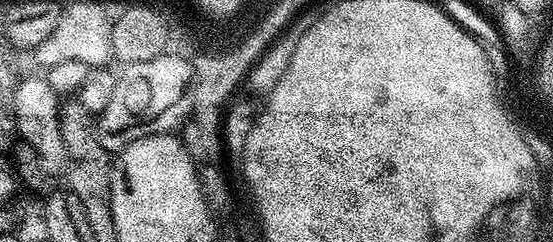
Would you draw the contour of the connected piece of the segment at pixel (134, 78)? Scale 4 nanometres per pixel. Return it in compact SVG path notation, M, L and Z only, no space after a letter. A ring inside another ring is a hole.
M164 55L128 63L121 69L116 89L112 89L112 101L96 115L100 145L104 145L104 149L117 153L132 141L140 141L140 137L169 135L191 118L194 64L189 58Z

